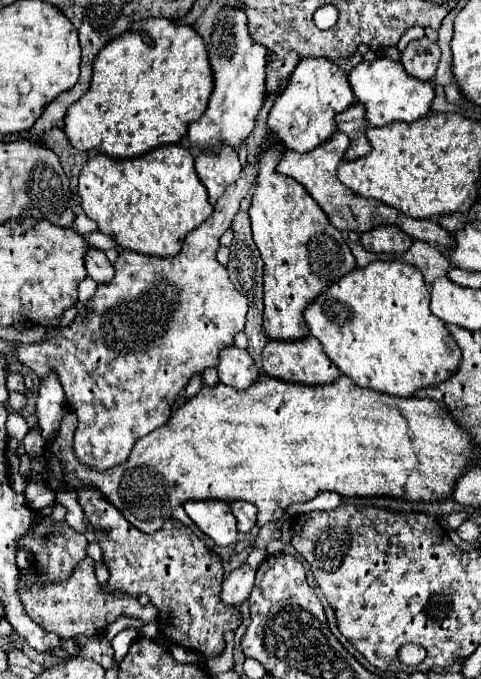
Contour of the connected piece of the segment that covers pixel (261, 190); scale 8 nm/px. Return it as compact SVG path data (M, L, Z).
M271 141L259 159L257 187L249 207L253 241L265 263L265 313L263 329L271 339L303 339L309 329L303 319L303 309L329 283L355 267L355 257L313 197L293 177L277 173L277 163L285 153L281 141Z

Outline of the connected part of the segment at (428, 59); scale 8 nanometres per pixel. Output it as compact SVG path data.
M427 37L411 41L401 57L403 67L409 75L425 79L433 79L439 65L439 45L429 41Z

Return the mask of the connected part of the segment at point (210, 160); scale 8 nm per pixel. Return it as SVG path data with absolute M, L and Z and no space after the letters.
M227 145L221 147L217 157L211 153L199 153L195 157L195 169L201 183L207 187L211 205L215 205L225 189L233 185L241 175L241 163L237 159L237 153Z

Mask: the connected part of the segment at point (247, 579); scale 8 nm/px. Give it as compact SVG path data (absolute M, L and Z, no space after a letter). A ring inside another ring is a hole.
M241 565L239 569L235 569L225 581L223 581L223 591L221 591L221 601L229 607L237 607L241 605L251 589L253 589L253 581L255 581L255 571L251 565Z

